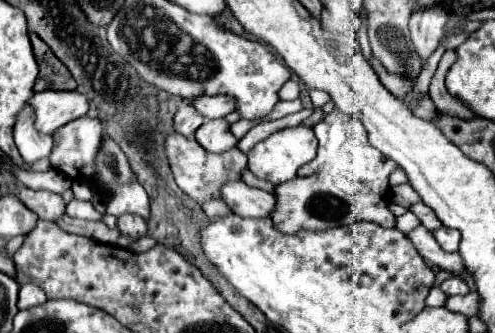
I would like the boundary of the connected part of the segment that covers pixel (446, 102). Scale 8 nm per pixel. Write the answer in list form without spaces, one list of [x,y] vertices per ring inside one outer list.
[[[447,50],[441,58],[441,64],[431,80],[431,86],[429,86],[429,94],[437,106],[437,110],[441,114],[447,114],[447,116],[455,116],[455,118],[463,118],[463,120],[473,120],[477,118],[477,114],[473,110],[469,110],[467,106],[461,106],[455,98],[449,96],[449,92],[445,90],[445,74],[447,70],[451,68],[451,64],[455,62],[455,52],[453,50]]]

